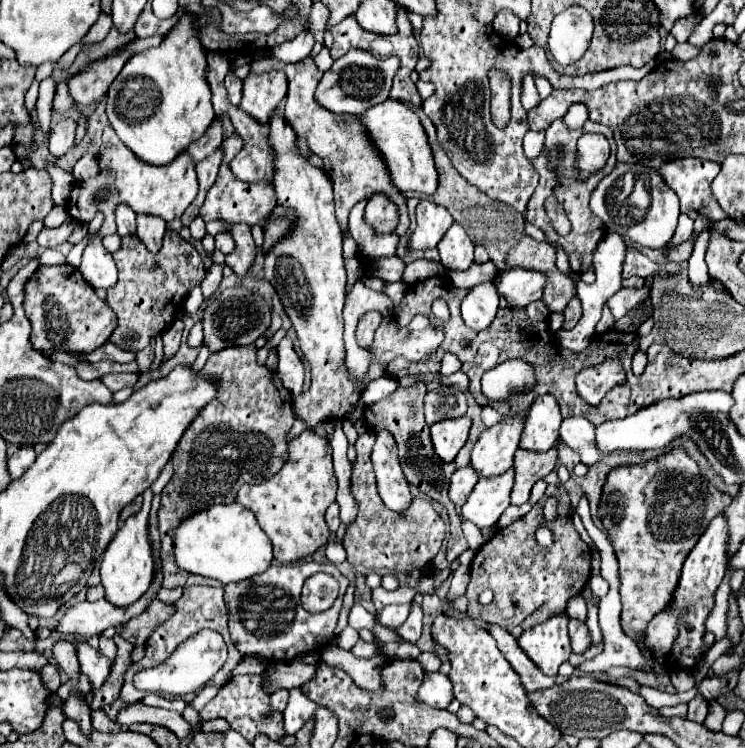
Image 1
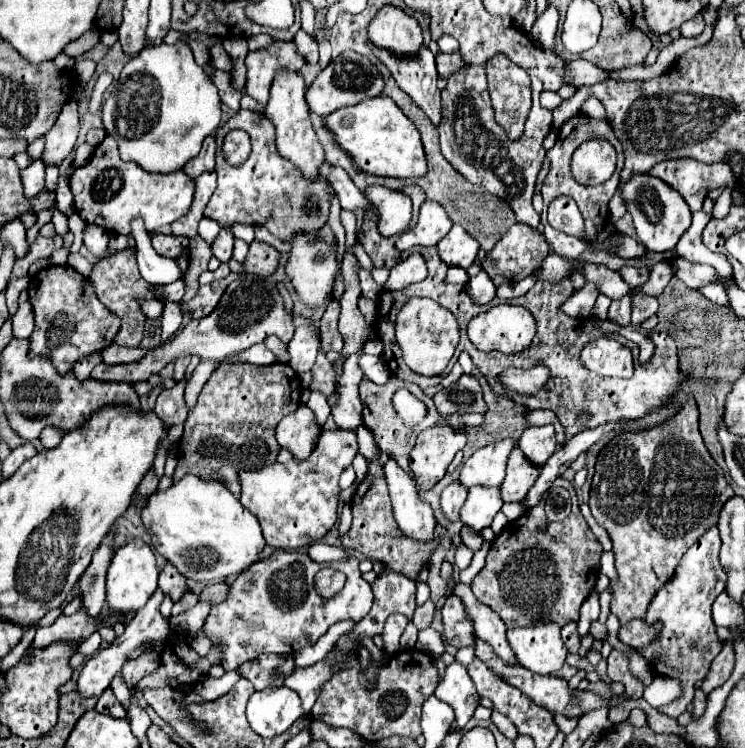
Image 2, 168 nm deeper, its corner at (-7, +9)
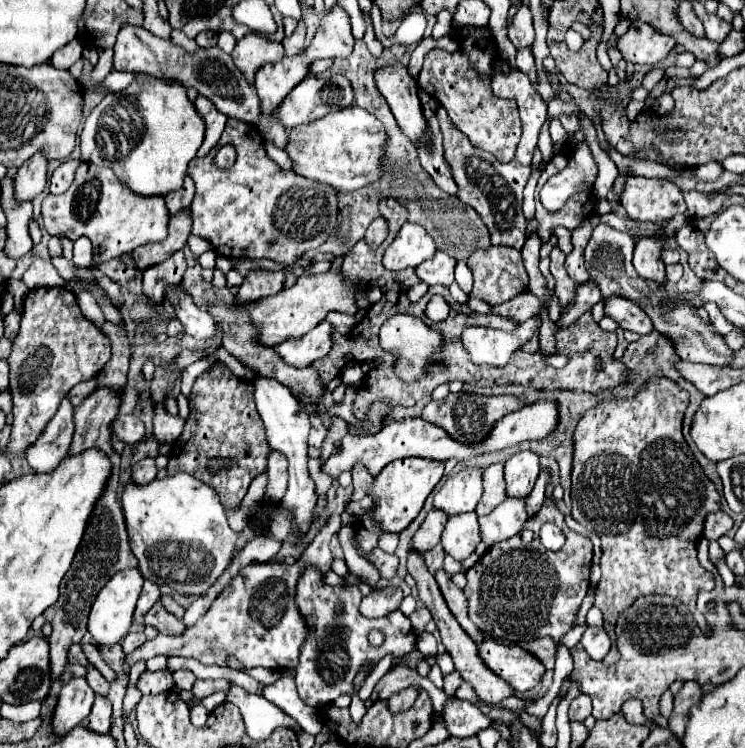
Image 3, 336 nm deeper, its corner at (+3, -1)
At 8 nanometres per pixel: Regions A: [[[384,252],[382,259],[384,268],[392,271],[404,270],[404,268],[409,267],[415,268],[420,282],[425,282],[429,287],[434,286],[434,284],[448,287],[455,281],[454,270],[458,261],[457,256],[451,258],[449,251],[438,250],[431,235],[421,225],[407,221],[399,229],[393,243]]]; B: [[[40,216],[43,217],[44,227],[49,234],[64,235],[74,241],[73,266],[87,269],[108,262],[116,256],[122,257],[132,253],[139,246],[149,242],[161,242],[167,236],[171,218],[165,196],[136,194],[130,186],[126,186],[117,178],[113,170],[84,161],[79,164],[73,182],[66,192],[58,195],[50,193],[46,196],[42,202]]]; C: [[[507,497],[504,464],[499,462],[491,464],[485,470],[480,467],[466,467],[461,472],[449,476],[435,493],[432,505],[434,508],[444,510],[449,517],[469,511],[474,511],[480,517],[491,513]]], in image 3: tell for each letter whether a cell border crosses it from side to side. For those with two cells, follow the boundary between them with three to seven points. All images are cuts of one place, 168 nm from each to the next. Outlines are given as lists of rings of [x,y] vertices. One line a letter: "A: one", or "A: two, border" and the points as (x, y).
A: two, border (436, 248), (434, 253), (416, 269)
B: two, border (73, 240), (79, 236), (84, 236), (91, 243), (93, 262), (95, 264)
C: two, border (483, 470), (483, 491), (474, 510)

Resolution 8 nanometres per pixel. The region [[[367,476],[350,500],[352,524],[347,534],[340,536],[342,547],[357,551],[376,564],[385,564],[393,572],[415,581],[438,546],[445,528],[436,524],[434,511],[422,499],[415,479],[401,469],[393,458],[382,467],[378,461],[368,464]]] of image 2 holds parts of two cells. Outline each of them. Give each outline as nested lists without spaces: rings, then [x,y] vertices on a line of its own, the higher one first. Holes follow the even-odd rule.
[[[388,458],[383,467],[388,493],[392,502],[393,517],[404,536],[419,542],[434,539],[436,520],[434,511],[422,499],[415,479],[401,469],[393,458]]]
[[[378,461],[368,464],[367,476],[361,481],[355,494],[350,500],[352,510],[352,524],[347,534],[340,536],[342,547],[349,552],[357,551],[367,559],[376,564],[385,564],[393,572],[403,574],[405,577],[415,581],[420,576],[420,571],[425,567],[430,556],[433,555],[438,546],[439,538],[445,528],[436,525],[434,528],[434,539],[431,542],[419,542],[411,540],[399,531],[393,517],[392,502],[388,493],[388,484],[385,480],[383,467]]]

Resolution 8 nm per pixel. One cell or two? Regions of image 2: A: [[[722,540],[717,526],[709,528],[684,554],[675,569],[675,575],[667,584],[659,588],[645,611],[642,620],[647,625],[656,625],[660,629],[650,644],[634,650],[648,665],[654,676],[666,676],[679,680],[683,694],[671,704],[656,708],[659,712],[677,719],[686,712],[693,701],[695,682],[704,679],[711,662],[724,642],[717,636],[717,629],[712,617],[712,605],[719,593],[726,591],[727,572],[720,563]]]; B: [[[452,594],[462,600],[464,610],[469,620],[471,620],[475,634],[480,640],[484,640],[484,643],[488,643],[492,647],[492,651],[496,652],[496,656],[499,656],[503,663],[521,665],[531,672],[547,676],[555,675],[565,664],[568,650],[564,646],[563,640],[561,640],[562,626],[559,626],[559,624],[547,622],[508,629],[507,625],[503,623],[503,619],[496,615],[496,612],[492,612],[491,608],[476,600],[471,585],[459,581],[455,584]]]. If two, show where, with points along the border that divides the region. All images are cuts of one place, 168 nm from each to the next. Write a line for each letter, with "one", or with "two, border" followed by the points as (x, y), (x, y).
A: one
B: two, border (507, 628), (505, 631), (506, 641), (518, 664)

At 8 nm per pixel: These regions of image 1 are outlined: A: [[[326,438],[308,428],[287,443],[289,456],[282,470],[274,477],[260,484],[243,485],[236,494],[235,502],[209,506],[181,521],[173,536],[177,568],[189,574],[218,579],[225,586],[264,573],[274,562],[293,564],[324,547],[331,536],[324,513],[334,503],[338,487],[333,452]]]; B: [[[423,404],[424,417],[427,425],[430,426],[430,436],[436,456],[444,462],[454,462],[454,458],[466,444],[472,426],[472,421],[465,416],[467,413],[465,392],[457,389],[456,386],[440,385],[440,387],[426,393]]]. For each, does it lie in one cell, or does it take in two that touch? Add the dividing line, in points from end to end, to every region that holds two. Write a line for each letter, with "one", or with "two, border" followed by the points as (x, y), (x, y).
A: two, border (235, 502), (239, 502), (253, 513), (272, 545), (272, 554), (275, 561)
B: two, border (464, 416), (438, 420), (430, 426)

